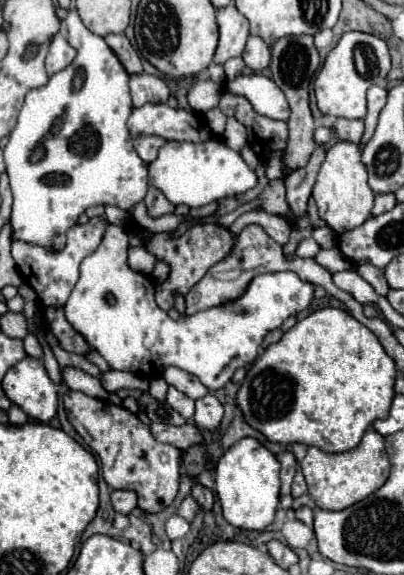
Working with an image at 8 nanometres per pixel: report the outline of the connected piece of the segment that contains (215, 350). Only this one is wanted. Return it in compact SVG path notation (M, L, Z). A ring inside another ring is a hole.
M108 225L98 249L82 261L80 279L70 299L64 305L66 319L74 327L74 331L78 331L116 371L142 373L142 363L146 363L146 367L150 367L152 373L158 373L158 371L162 373L166 367L174 365L178 369L184 369L196 375L210 391L222 389L232 379L238 367L250 367L256 361L260 343L268 331L278 329L290 315L296 315L298 311L306 309L314 299L316 285L312 285L310 281L302 281L296 273L292 271L266 273L266 275L254 277L240 299L220 305L220 307L212 307L208 311L194 313L192 317L182 317L180 321L172 321L168 313L162 311L154 301L154 281L148 275L132 271L126 265L128 247L130 247L128 233L118 225ZM108 293L116 297L114 305L106 303Z

